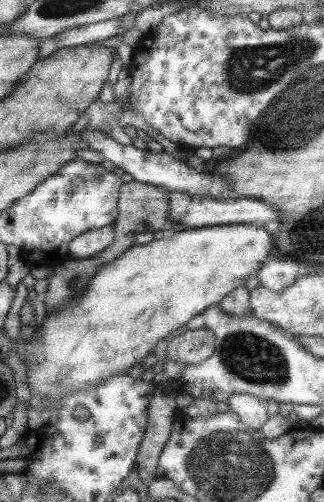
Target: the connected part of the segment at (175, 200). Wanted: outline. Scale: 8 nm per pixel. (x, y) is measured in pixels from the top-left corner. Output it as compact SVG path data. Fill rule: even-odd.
M164 188L164 191L168 193L170 197L170 204L168 204L168 219L172 219L174 223L180 223L184 230L198 229L208 227L208 225L234 225L234 223L246 223L246 225L258 225L258 227L264 227L268 229L272 235L280 231L280 219L278 219L278 213L272 209L272 207L266 207L266 203L260 203L260 201L252 201L252 199L236 199L236 201L220 201L218 198L212 198L212 196L198 196L184 194L180 192L169 192Z

